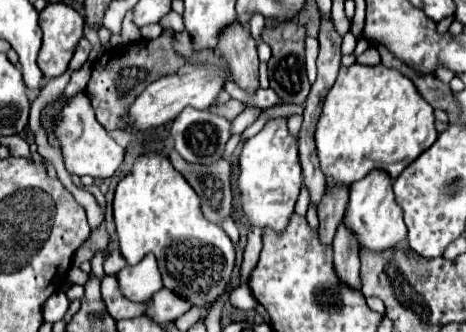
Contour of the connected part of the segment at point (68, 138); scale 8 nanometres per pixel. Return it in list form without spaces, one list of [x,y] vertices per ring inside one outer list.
[[[84,91],[76,93],[60,107],[60,111],[56,113],[56,119],[54,119],[54,135],[60,141],[64,165],[68,169],[68,173],[72,173],[72,175],[78,175],[78,177],[90,175],[94,179],[106,179],[106,177],[112,177],[114,171],[124,161],[124,149],[96,121],[94,109]]]

